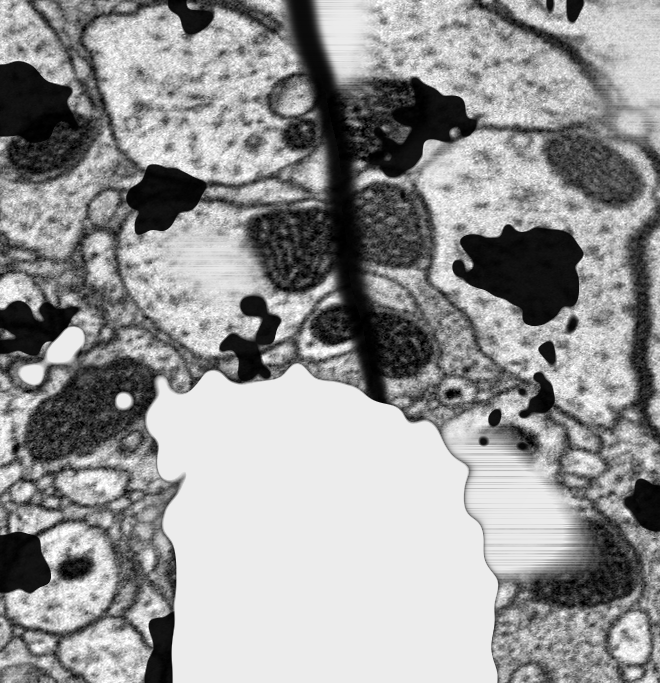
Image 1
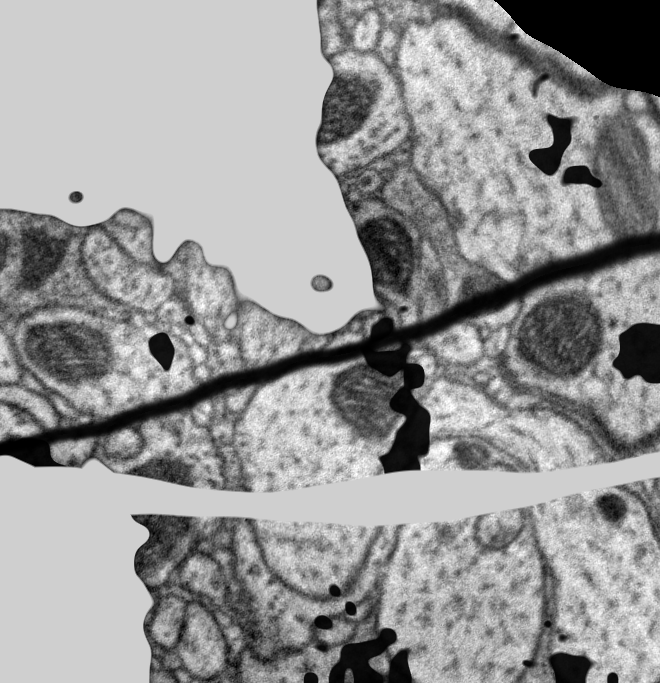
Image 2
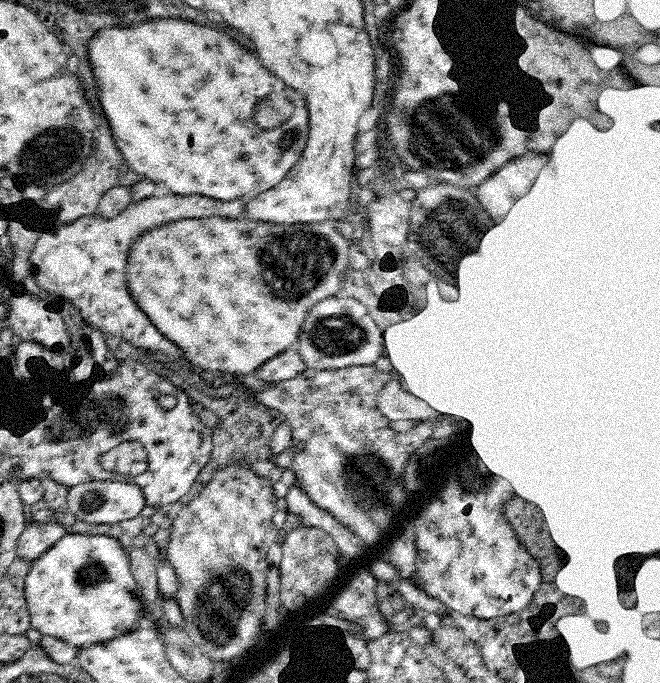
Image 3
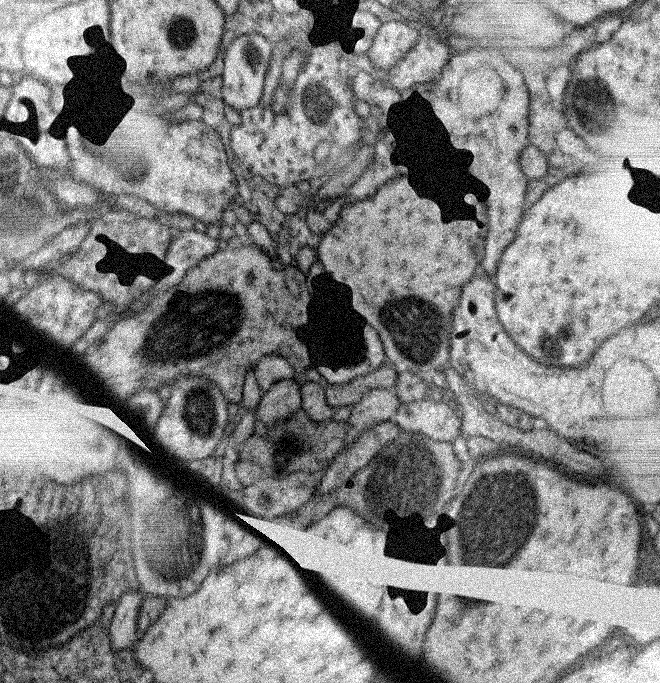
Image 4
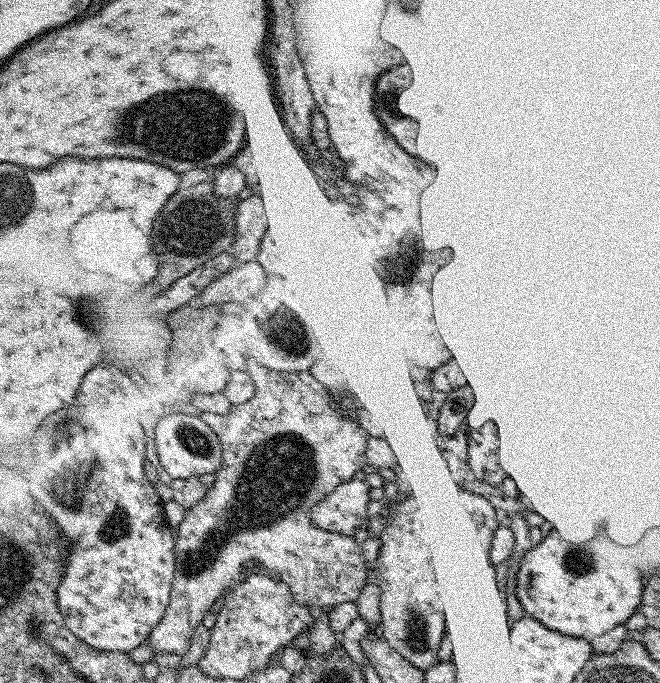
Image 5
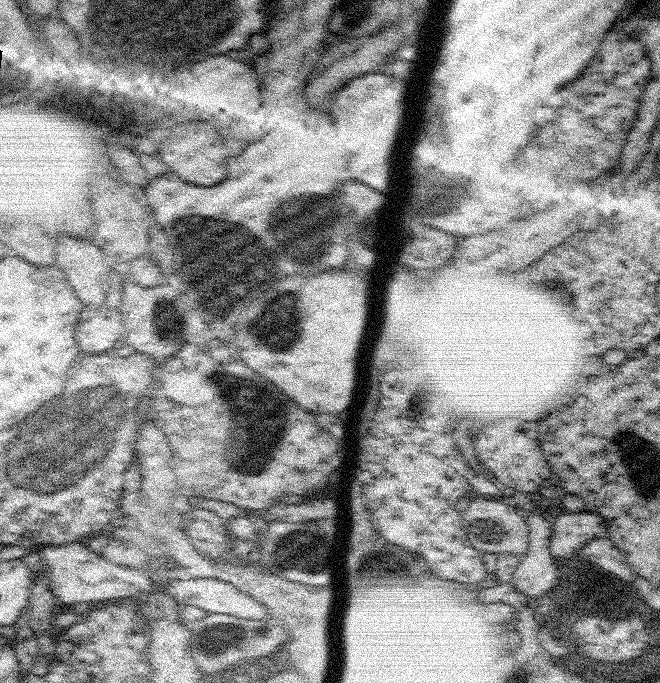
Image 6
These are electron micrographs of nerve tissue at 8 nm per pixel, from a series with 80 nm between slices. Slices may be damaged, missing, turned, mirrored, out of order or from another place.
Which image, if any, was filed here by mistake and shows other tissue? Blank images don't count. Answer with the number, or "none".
6

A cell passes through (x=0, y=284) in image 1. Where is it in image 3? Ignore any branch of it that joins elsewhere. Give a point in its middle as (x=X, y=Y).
(x=31, y=318)

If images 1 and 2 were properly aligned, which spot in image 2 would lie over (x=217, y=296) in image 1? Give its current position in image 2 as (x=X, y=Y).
(x=295, y=450)

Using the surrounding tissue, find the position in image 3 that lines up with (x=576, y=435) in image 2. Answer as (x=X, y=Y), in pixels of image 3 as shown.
(x=357, y=67)

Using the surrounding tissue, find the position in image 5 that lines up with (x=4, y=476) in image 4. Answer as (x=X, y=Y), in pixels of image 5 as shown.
(x=55, y=651)

